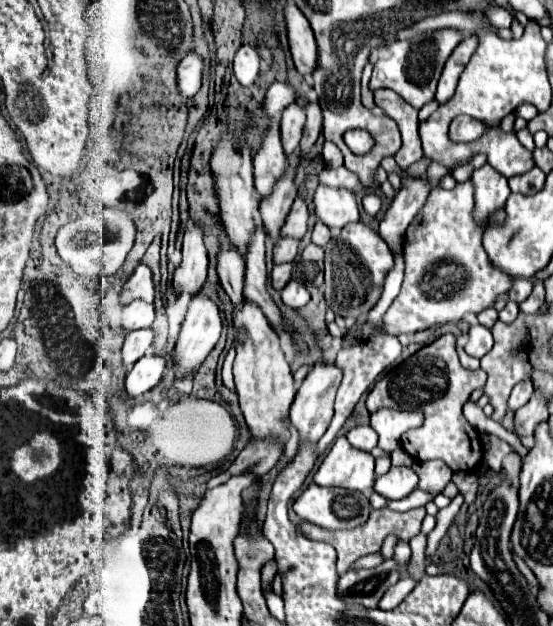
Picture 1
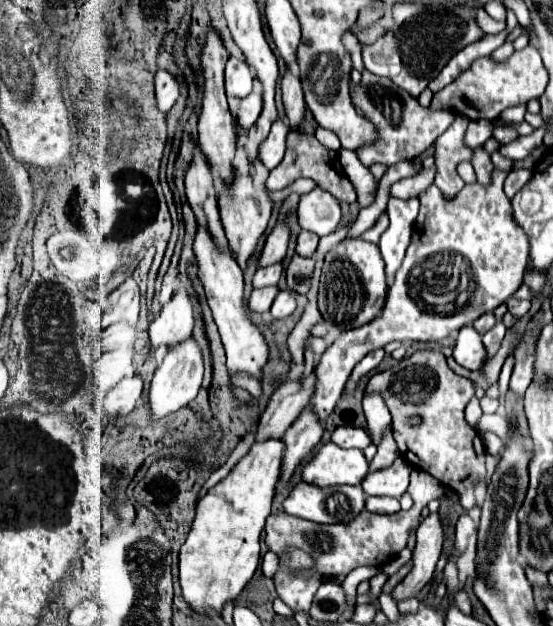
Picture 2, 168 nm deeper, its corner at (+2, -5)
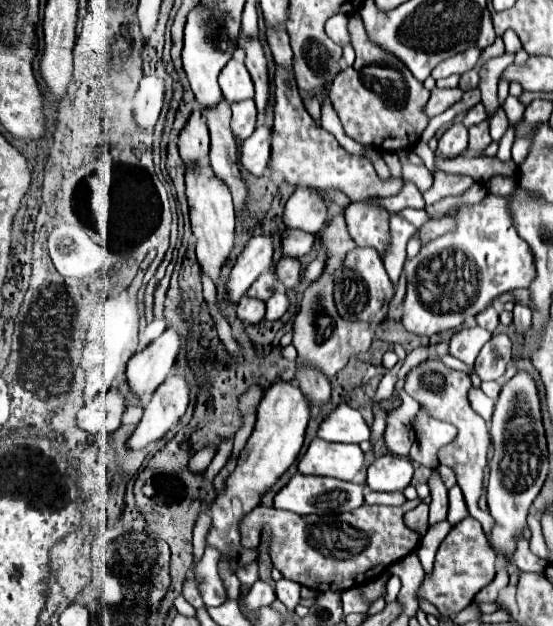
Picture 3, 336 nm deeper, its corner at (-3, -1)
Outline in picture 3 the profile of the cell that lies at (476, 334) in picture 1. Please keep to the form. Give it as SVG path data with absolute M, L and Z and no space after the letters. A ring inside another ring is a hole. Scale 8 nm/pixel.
M471 327L471 329L461 329L459 333L455 333L449 341L449 353L453 357L457 357L459 361L473 365L475 357L479 355L481 347L489 341L491 333L481 329L481 327Z

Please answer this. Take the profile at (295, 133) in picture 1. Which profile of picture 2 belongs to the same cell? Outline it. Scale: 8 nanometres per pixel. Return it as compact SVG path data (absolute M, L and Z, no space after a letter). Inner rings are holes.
M274 121L272 123L272 129L268 133L268 137L264 139L264 143L260 143L260 149L258 149L258 157L260 157L260 163L272 171L284 157L284 151L286 151L286 135L288 135L288 125L284 121Z

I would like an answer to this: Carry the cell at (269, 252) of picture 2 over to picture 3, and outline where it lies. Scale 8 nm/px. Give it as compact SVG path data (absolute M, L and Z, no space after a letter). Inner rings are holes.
M259 235L253 237L245 251L239 255L227 283L227 293L231 301L239 301L245 289L251 287L251 283L263 273L273 267L273 239L271 235Z

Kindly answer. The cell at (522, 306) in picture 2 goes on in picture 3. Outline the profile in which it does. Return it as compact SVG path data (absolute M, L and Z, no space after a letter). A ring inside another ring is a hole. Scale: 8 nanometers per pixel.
M515 303L513 315L515 315L513 317L513 323L515 323L517 331L519 333L525 333L529 329L529 325L531 325L531 309L525 307L525 305L521 305L521 303Z

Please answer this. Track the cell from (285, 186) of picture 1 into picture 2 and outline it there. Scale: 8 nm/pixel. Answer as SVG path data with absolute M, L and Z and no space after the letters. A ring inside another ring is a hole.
M290 129L288 131L288 149L284 153L284 159L282 163L270 171L268 175L268 181L266 181L266 189L272 191L272 189L284 189L288 185L292 185L298 177L310 177L310 179L316 181L316 185L328 193L332 193L338 201L344 201L344 203L356 203L356 191L352 187L352 183L348 181L340 161L338 161L338 153L334 151L328 151L314 135L308 135L308 133L302 133L300 129Z

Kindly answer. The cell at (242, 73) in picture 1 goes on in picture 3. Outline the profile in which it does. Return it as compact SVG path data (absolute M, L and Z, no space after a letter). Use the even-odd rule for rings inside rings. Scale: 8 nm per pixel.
M231 59L219 75L219 85L223 89L223 97L227 101L243 101L245 97L253 97L253 81L247 67L241 61Z

